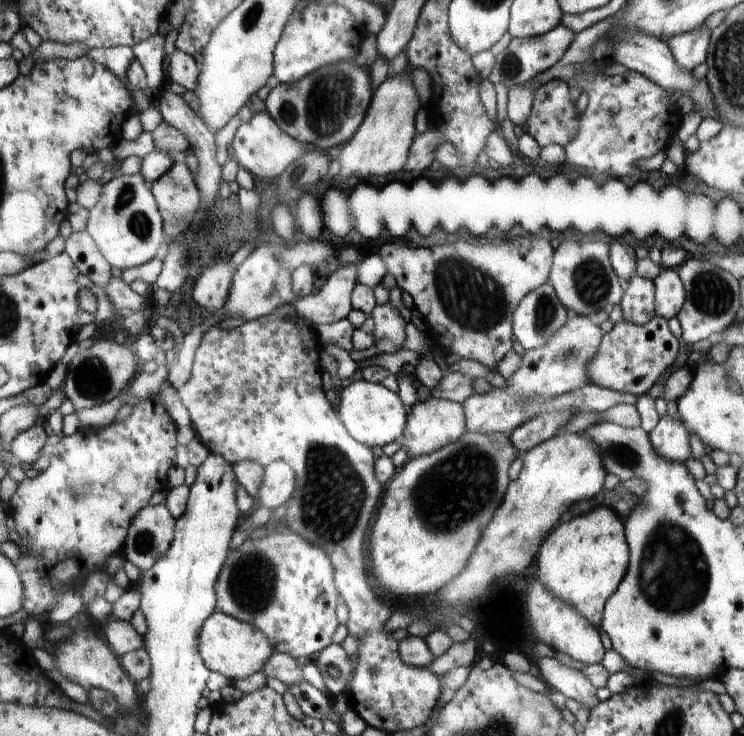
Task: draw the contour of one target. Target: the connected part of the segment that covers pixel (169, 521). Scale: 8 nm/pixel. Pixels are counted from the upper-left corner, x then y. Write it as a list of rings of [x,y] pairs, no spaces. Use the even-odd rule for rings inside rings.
[[[167,504],[147,506],[131,524],[125,558],[139,570],[149,572],[161,558],[167,556],[175,542],[177,518]]]

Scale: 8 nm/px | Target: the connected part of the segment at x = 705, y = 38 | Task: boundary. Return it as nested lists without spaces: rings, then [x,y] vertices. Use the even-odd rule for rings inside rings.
[[[707,30],[701,32],[681,32],[671,38],[667,38],[667,48],[671,48],[671,54],[679,66],[681,72],[691,74],[693,68],[703,64],[707,60],[707,48],[709,48],[709,34]]]

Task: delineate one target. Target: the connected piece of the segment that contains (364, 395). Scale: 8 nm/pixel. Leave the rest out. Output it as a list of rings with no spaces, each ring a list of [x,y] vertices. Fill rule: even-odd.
[[[359,378],[351,386],[339,390],[337,414],[347,424],[347,430],[351,432],[351,436],[355,436],[359,442],[363,442],[367,446],[383,448],[385,444],[389,444],[393,440],[401,442],[407,432],[407,424],[411,420],[409,412],[411,412],[411,408],[407,408],[401,394],[393,392],[391,388],[387,388],[383,384],[367,382],[365,378]]]

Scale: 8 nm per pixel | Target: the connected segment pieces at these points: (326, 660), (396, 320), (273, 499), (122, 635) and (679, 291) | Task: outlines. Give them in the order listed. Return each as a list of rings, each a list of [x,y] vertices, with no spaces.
[[[331,644],[325,652],[315,656],[313,662],[319,666],[319,670],[327,682],[329,694],[339,696],[349,690],[349,686],[355,678],[357,662],[349,658],[349,654],[345,652],[343,646]]]
[[[391,304],[377,306],[371,316],[377,324],[377,330],[373,332],[375,346],[369,348],[367,352],[361,352],[357,360],[371,360],[377,358],[379,354],[395,354],[407,344],[407,322]]]
[[[277,460],[265,468],[265,484],[257,496],[257,506],[261,508],[279,508],[297,492],[297,470],[287,460]]]
[[[111,618],[107,622],[107,628],[105,628],[105,636],[111,644],[111,648],[119,654],[119,656],[127,656],[131,652],[137,652],[141,648],[145,648],[145,638],[137,634],[137,630],[133,628],[131,622],[125,622],[125,620],[115,620]]]
[[[661,268],[653,284],[655,284],[655,314],[667,320],[677,316],[685,304],[685,288],[683,282],[679,280],[677,270]]]

